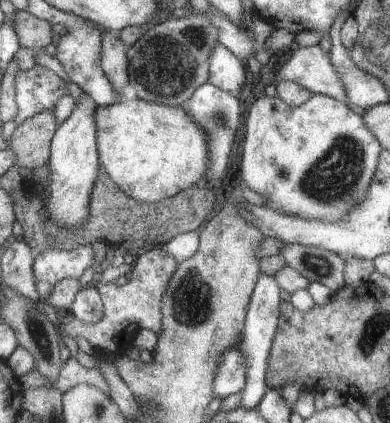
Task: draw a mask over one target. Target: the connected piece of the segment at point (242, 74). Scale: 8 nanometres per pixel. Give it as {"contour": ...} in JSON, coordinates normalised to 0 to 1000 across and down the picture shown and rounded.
{"contour":[[[554,104],[533,147],[541,170],[533,196],[559,203],[574,217],[610,227],[610,217],[621,213],[631,194],[631,161],[615,144],[585,113]]]}

